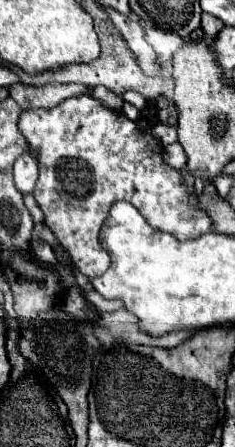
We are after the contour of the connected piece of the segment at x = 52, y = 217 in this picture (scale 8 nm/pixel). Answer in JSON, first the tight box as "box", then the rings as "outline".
{"box":[18,90,210,278],"outline":[[[90,90],[80,96],[66,98],[62,104],[50,110],[22,110],[18,118],[18,130],[28,144],[28,152],[38,158],[38,184],[34,198],[46,216],[44,222],[84,276],[94,278],[104,274],[110,266],[108,254],[98,244],[98,232],[104,218],[108,216],[110,206],[118,200],[136,206],[154,230],[172,234],[180,242],[186,238],[194,240],[210,232],[210,218],[190,204],[188,192],[180,182],[180,172],[164,162],[162,144],[158,146],[158,140],[150,132],[140,130],[120,110],[112,112],[106,108],[100,100],[94,98]]]}

